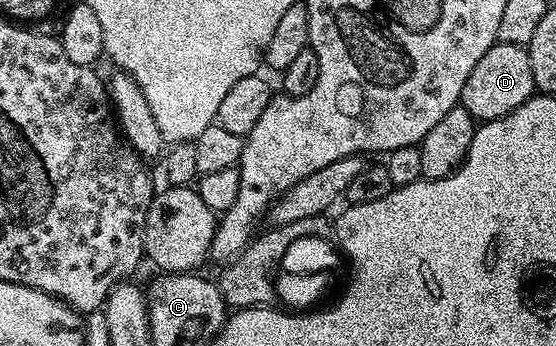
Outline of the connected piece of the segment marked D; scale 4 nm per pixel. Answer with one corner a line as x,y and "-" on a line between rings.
497,41
490,49
486,49
486,53
482,53
478,65
474,65
470,77
466,77
466,85
462,85
459,106
465,107
473,119
487,121
518,109
518,105
532,98
535,91
536,82
530,69
527,46

